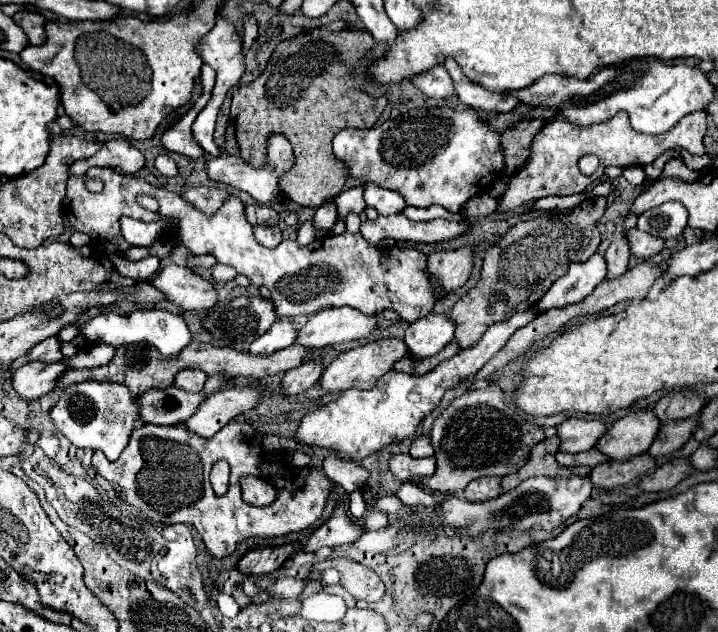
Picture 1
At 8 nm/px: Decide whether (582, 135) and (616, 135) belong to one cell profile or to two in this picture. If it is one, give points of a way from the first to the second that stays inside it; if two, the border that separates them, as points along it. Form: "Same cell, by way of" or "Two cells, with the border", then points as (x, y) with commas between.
Same cell, by way of (599, 139)

